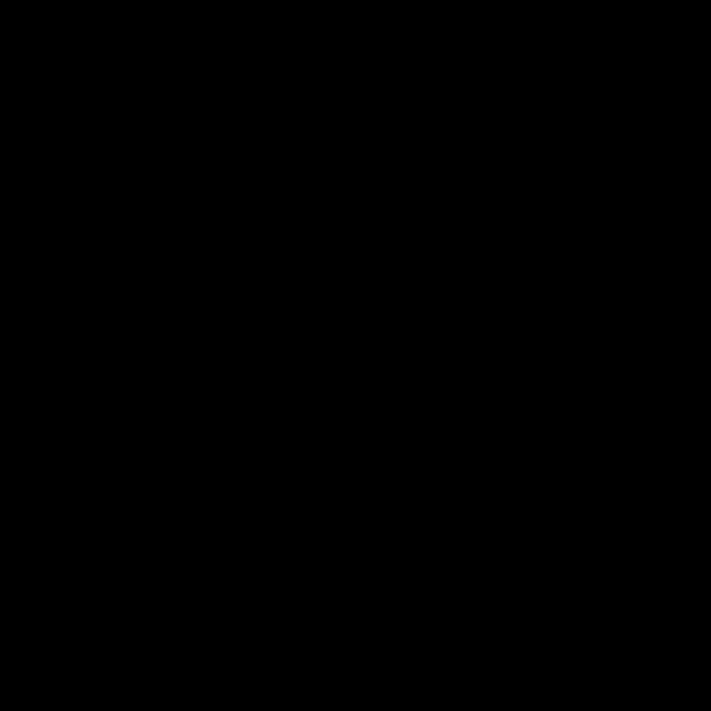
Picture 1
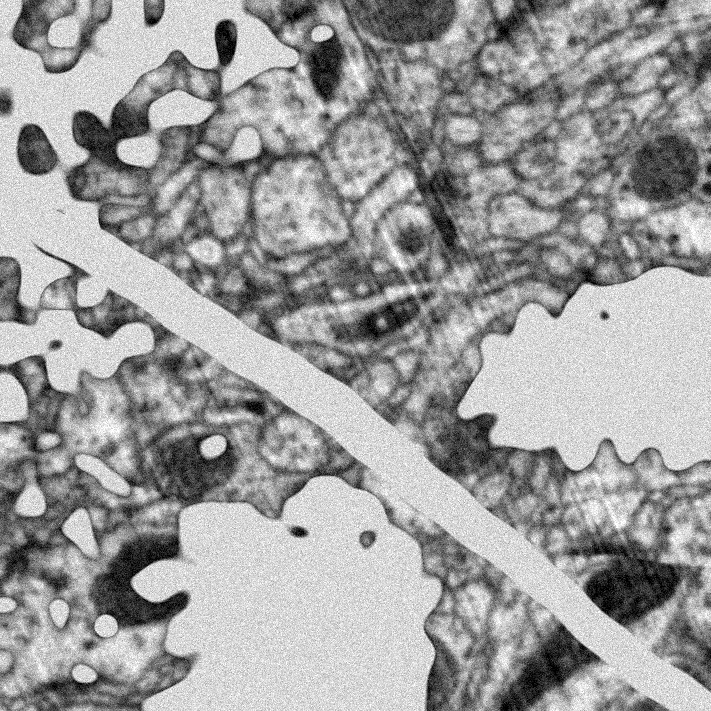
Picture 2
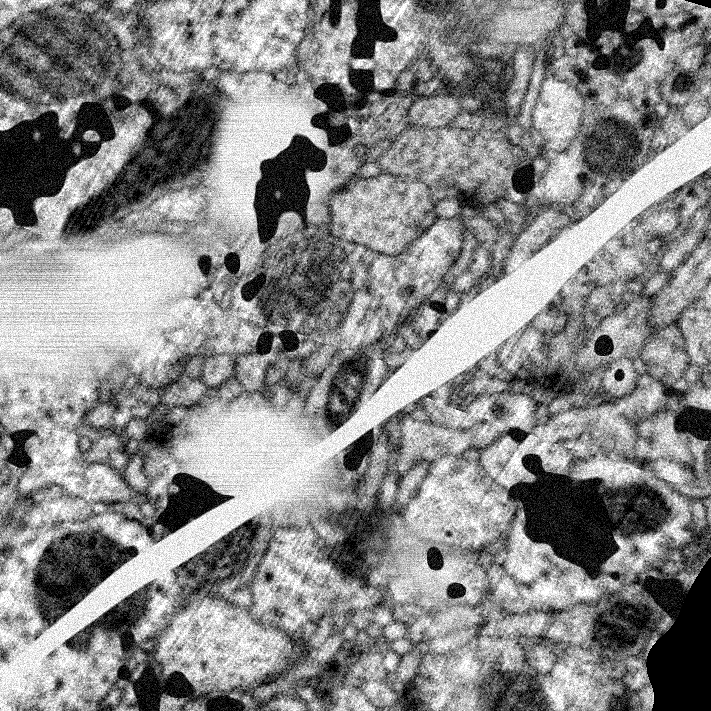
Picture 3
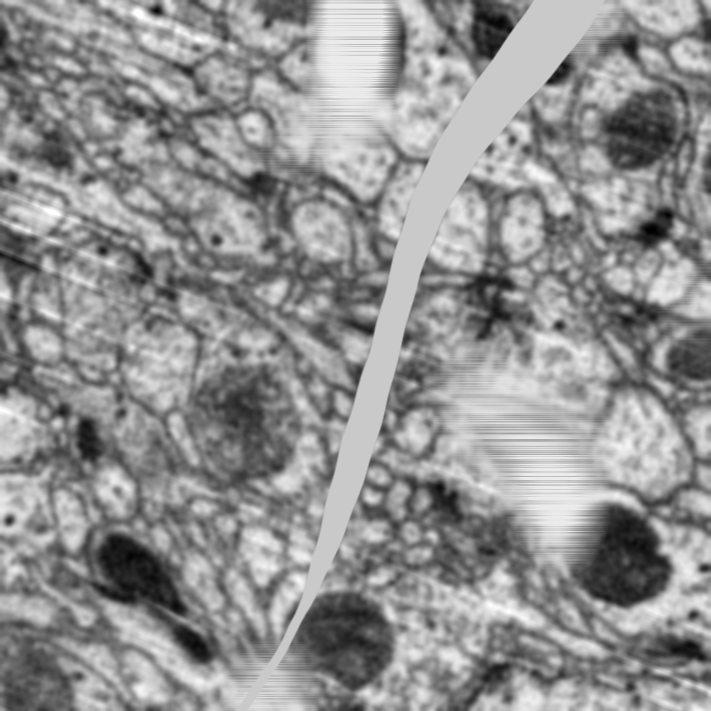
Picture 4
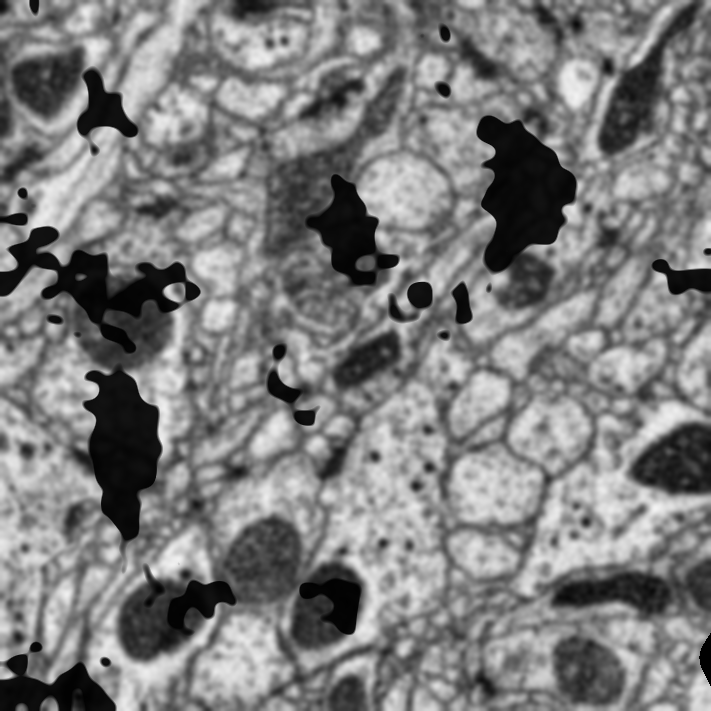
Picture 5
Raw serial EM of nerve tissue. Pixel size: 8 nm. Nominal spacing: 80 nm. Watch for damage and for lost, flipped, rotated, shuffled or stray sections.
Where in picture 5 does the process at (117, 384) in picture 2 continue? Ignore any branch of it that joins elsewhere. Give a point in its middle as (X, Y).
(245, 663)

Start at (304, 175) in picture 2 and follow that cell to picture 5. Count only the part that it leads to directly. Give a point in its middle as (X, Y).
(490, 485)

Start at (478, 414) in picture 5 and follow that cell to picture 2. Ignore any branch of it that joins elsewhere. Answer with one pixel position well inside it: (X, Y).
(404, 239)

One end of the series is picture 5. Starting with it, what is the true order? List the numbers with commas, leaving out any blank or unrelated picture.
5, 4, 3, 2

